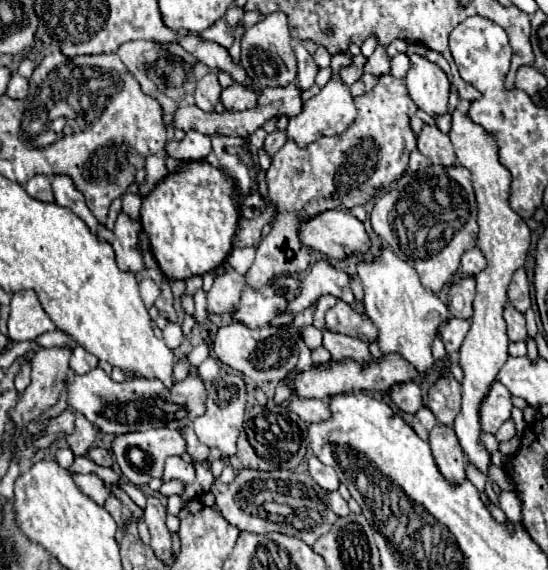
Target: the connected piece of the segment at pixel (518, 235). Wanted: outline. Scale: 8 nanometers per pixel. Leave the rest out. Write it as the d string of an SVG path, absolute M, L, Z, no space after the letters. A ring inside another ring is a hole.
M456 109L452 115L450 141L454 145L454 153L460 165L464 165L472 173L474 193L478 201L478 225L480 225L478 247L488 261L486 269L476 275L476 299L474 299L472 325L460 347L460 367L464 369L464 381L462 381L464 393L462 393L462 411L454 421L454 431L468 461L474 467L478 467L482 473L488 473L490 455L478 443L478 435L482 431L480 415L478 415L480 399L484 399L490 383L496 379L496 371L500 371L500 367L508 359L508 337L506 337L506 323L502 311L506 305L508 283L514 271L520 269L526 261L526 253L530 247L530 229L526 221L508 205L510 175L508 169L502 167L498 161L494 139L480 125L472 123L462 109Z

